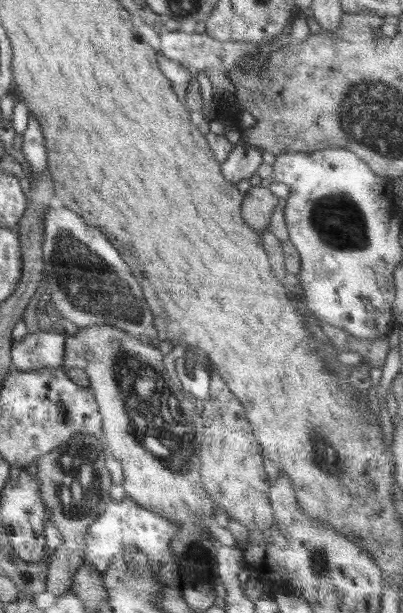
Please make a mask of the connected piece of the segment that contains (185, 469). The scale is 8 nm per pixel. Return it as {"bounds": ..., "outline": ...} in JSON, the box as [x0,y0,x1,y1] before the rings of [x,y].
{"bounds":[61,325,238,547],"outline":[[[94,325],[78,329],[72,337],[65,337],[65,354],[61,369],[68,371],[78,367],[88,375],[89,386],[101,406],[105,444],[108,446],[107,450],[122,466],[124,481],[121,486],[127,497],[154,513],[166,516],[179,527],[199,518],[219,544],[238,547],[230,530],[219,526],[215,520],[214,502],[202,483],[202,463],[199,457],[203,436],[201,414],[191,396],[173,385],[163,364],[163,357],[155,343],[144,345],[138,337],[128,337],[120,328]]]}

